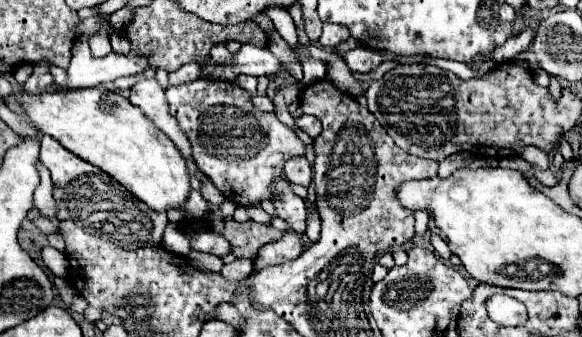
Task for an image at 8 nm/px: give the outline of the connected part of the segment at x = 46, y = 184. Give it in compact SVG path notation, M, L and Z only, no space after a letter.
M38 160L36 168L40 174L40 183L34 191L34 207L40 211L40 215L56 215L56 201L52 197L52 179L49 170Z

